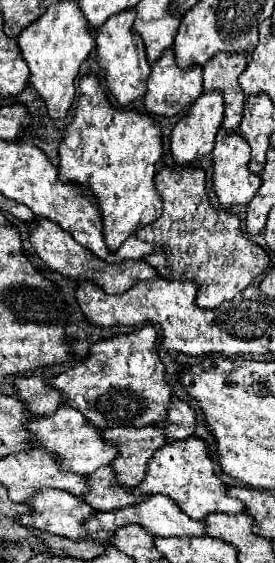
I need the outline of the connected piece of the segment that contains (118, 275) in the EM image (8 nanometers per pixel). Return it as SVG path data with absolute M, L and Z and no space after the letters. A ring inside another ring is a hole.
M37 218L31 224L31 242L33 242L39 258L51 270L57 270L57 272L65 274L67 278L73 278L79 282L91 280L97 286L101 286L107 294L121 294L121 292L129 290L131 286L135 286L139 280L153 280L159 276L159 272L153 266L149 266L145 260L123 260L121 264L107 264L107 262L99 260L95 254L91 254L79 242L75 242L67 230L61 230L61 226L55 226L47 218Z

